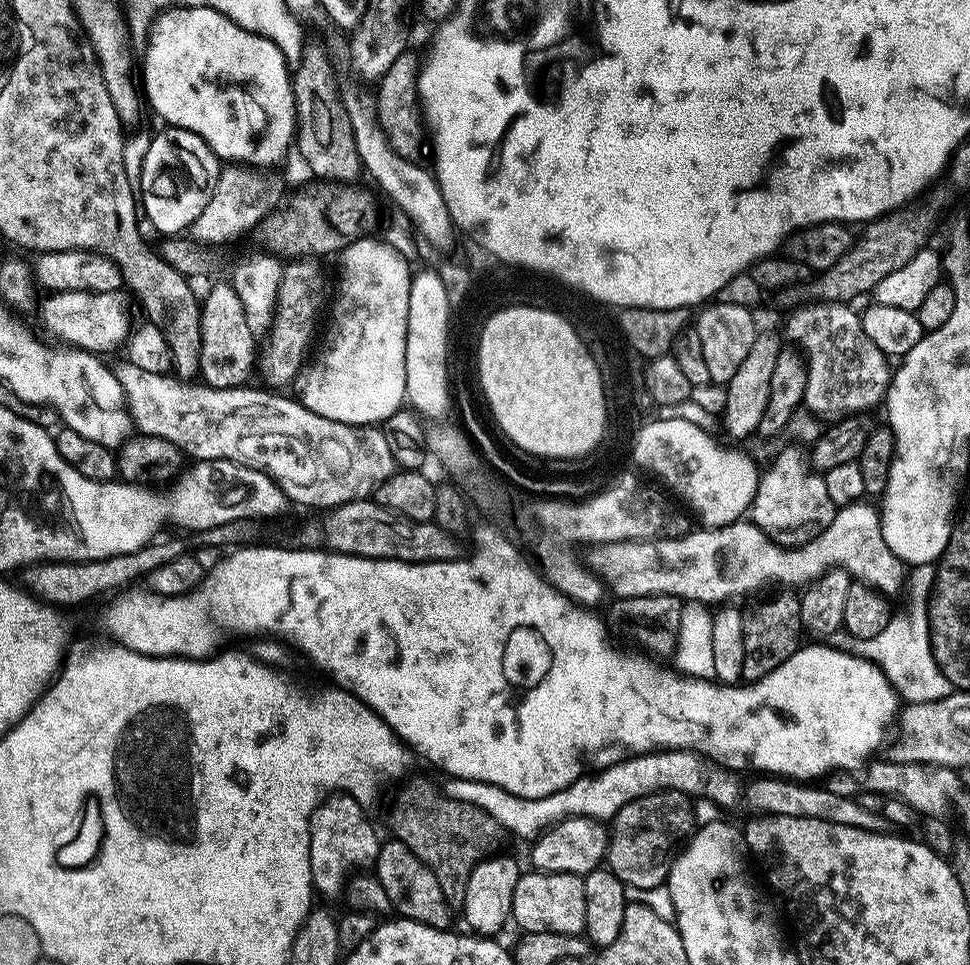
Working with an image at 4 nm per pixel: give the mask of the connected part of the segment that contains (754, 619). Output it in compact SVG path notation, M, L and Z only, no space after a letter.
M780 590L777 596L768 596L765 600L756 600L744 613L744 661L742 677L751 682L766 678L770 670L778 670L790 654L801 647L802 629L799 620L800 596L792 590Z

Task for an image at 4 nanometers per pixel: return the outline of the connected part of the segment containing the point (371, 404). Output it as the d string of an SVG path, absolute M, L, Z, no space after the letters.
M371 238L358 239L339 253L338 259L340 259L340 297L338 297L337 300L333 302L333 304L331 301L330 304L330 312L332 308L332 345L330 345L329 348L322 349L321 352L317 354L316 361L314 361L314 356L314 359L311 361L311 363L307 365L302 379L299 381L299 384L301 384L300 393L298 393L298 399L301 404L304 404L306 406L306 410L314 410L314 414L322 414L322 418L330 418L334 422L342 422L343 424L350 424L353 426L383 425L384 421L390 418L390 414L394 414L400 408L405 407L406 404L406 326L408 325L408 311L410 310L410 286L412 285L412 282L411 279L408 278L405 278L405 280L396 280L396 267L398 267L399 265L401 266L402 260L399 256L397 256L395 250L392 249L388 244L384 243L384 241L380 238L375 238L375 240L370 239Z

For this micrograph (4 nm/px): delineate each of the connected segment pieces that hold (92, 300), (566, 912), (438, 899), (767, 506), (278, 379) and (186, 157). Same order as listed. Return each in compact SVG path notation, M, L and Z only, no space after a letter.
M52 292L44 297L40 304L40 324L61 345L105 354L114 351L128 336L128 316L115 292Z
M528 870L514 886L512 920L524 932L553 932L578 936L586 926L586 890L584 877Z
M388 838L381 843L380 853L374 865L374 874L382 882L382 890L386 890L386 898L390 898L393 909L403 919L413 920L431 928L448 930L453 927L454 908L442 894L442 886L438 886L438 878L434 878L428 865L423 864L401 840Z
M784 448L772 460L772 465L763 469L760 485L754 494L750 509L751 523L769 534L788 532L782 537L785 548L797 548L806 536L800 531L812 528L812 536L822 534L822 530L837 514L837 507L830 502L823 475L814 467L809 453L800 448Z
M292 258L283 265L272 320L266 328L268 344L261 343L258 348L258 374L260 370L269 389L287 389L284 387L301 375L309 359L308 347L316 336L316 323L320 320L320 311L323 308L325 311L324 295L328 292L328 280L320 264L323 263L316 258Z
M168 126L165 132L160 132L148 144L144 152L144 161L140 164L140 180L138 176L138 200L142 212L148 215L148 220L161 232L160 236L175 237L185 230L191 229L194 218L202 214L202 209L210 202L210 194L214 194L216 179L222 171L221 161L216 159L210 146L190 128Z

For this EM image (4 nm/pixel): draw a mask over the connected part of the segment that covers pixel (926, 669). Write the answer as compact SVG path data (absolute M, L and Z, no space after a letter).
M913 565L906 578L906 586L906 592L909 592L914 602L914 608L910 612L900 618L891 617L886 629L875 638L858 639L845 635L842 644L847 651L854 652L857 656L865 657L878 665L905 703L921 704L938 701L948 697L954 689L949 679L941 673L932 652L927 603L930 596L929 565Z

